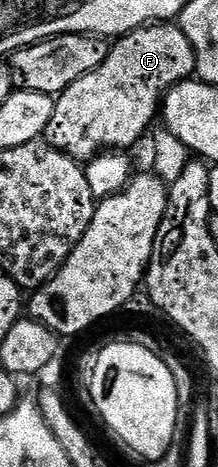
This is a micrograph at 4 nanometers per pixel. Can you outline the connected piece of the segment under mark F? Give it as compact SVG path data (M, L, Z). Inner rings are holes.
M154 22L146 24L144 28L137 28L134 32L120 37L110 47L107 58L98 68L71 82L71 86L67 86L67 90L63 90L61 95L56 97L44 139L52 148L78 162L88 162L110 150L129 150L132 144L140 142L145 131L148 133L154 127L153 119L156 116L158 119L165 95L176 84L190 79L196 71L195 50L187 34L183 34L183 30L176 23Z

